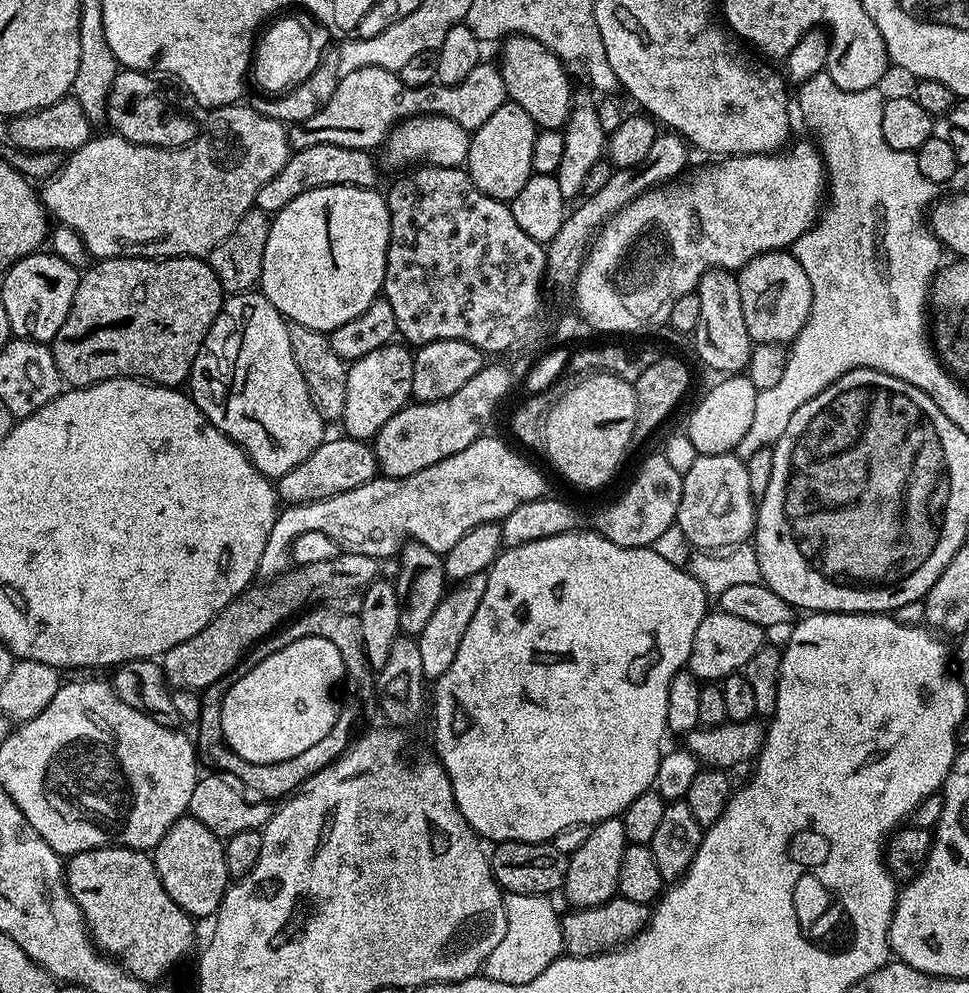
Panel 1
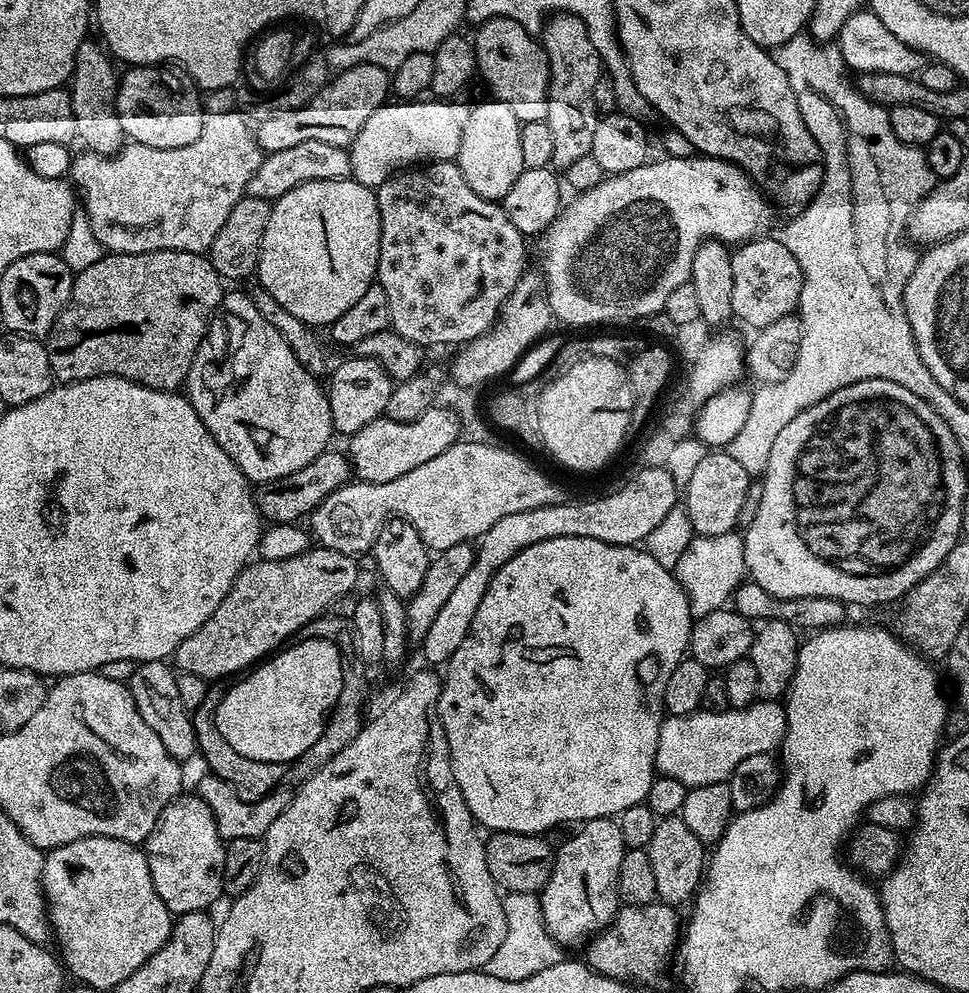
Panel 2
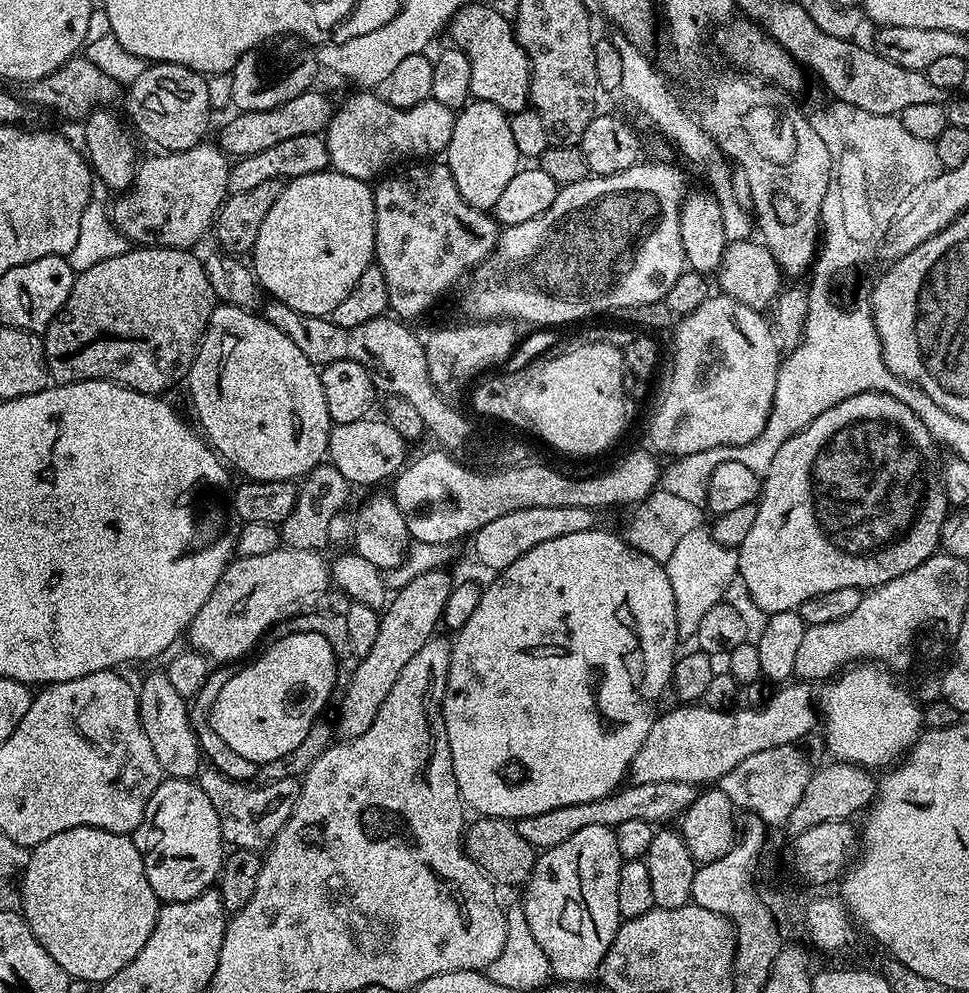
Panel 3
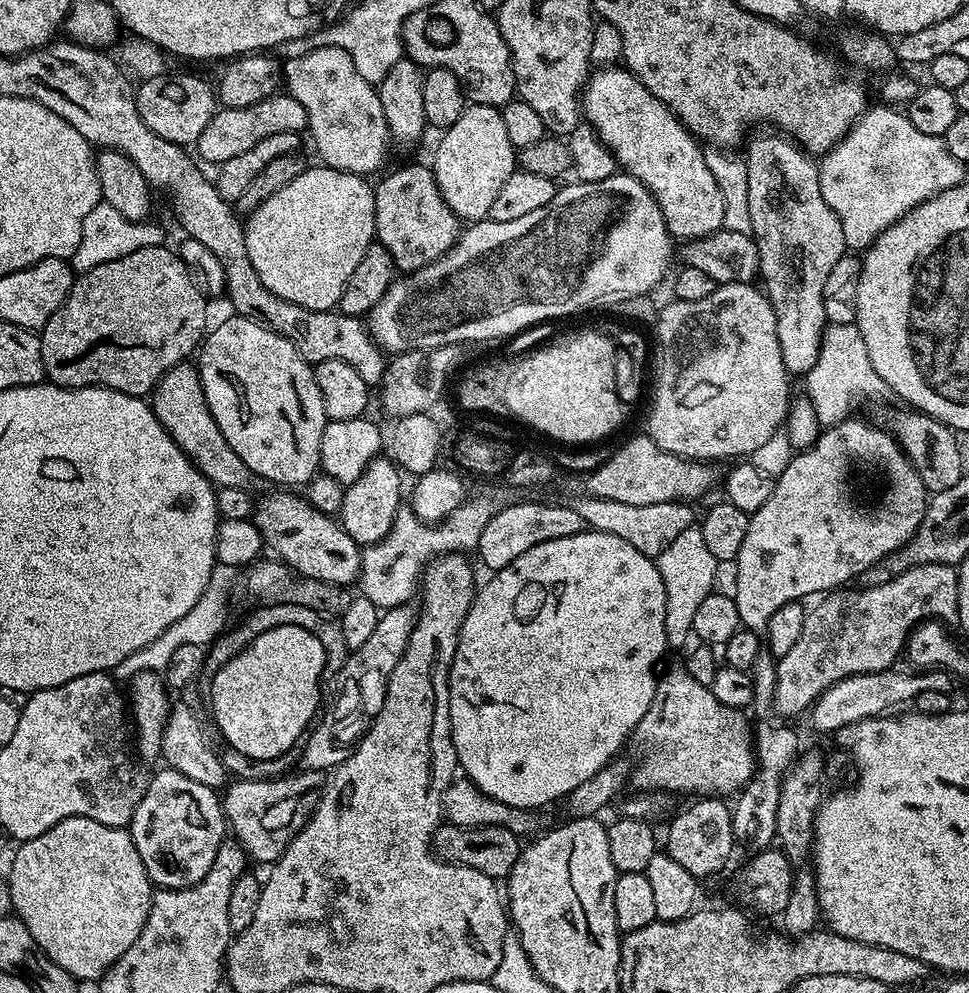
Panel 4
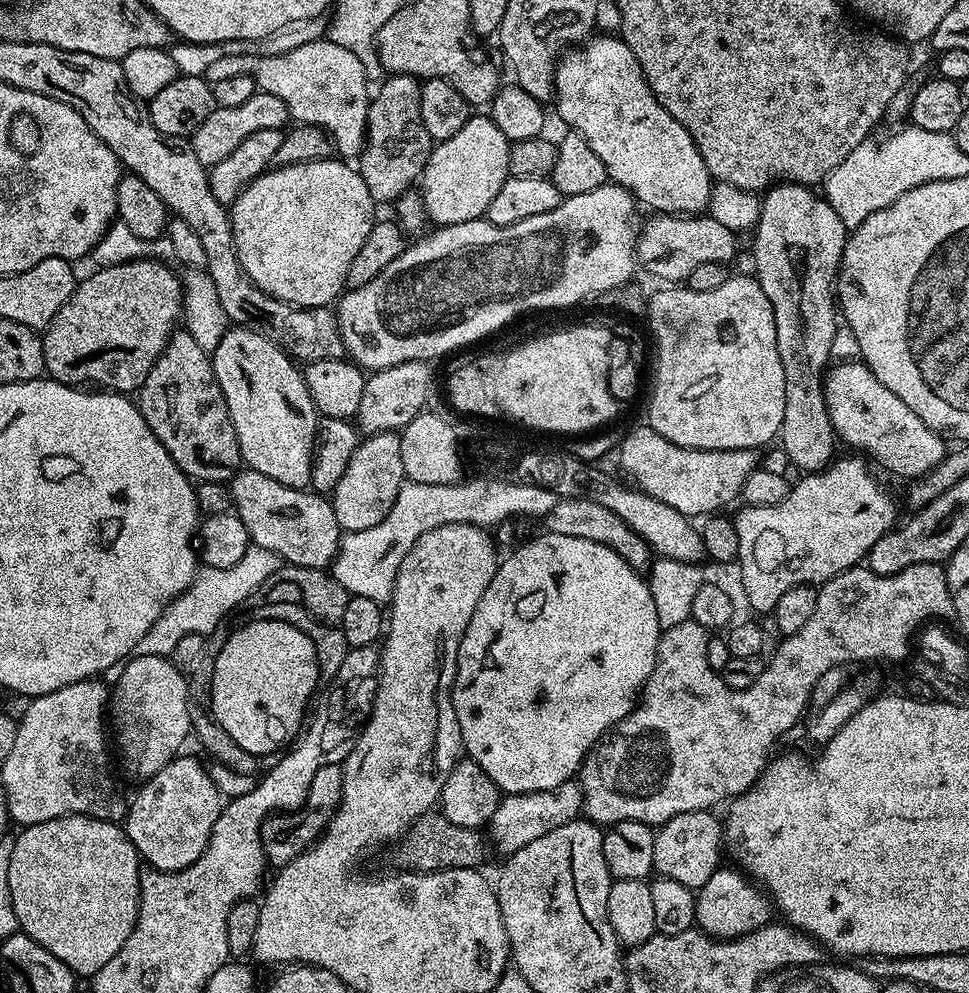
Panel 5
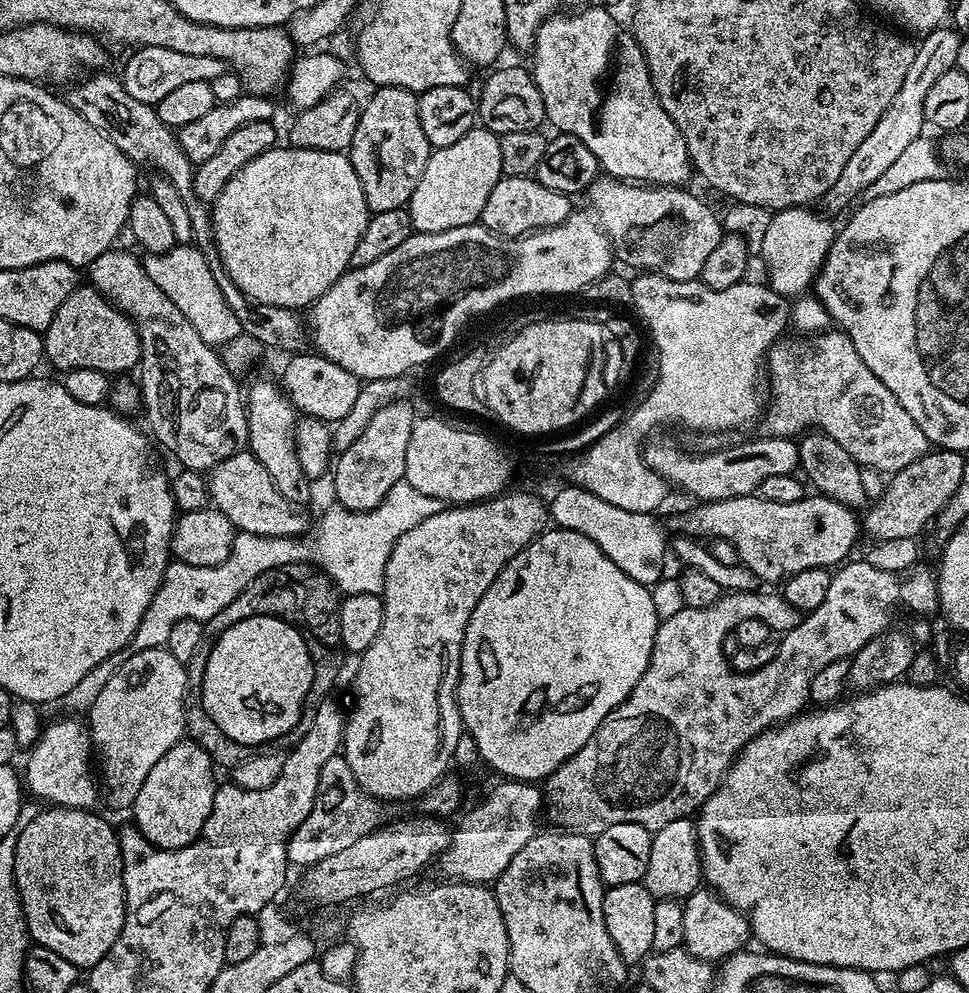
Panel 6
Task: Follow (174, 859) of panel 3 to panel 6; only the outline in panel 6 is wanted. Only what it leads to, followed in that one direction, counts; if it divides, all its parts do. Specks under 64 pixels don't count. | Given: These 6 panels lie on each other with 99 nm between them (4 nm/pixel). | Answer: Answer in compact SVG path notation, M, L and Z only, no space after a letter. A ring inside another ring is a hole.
M191 738L177 741L150 770L136 800L130 807L130 814L136 819L133 820L134 827L156 848L178 850L193 844L199 838L202 826L206 826L206 818L214 806L214 794L218 787L218 779L216 780L212 771L214 771L212 759L210 754L206 754L206 750L202 750L202 746L195 744Z

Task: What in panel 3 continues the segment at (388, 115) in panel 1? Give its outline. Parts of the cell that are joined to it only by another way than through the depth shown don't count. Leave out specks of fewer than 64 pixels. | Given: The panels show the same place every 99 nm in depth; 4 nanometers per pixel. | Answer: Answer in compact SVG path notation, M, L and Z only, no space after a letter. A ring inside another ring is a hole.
M309 90L298 94L298 98L290 98L290 102L282 102L282 106L274 106L274 110L254 110L253 112L236 112L233 120L224 124L220 132L218 146L229 158L239 158L250 154L259 154L278 142L287 142L290 138L299 138L302 134L321 135L327 129L334 104L331 104L322 93Z

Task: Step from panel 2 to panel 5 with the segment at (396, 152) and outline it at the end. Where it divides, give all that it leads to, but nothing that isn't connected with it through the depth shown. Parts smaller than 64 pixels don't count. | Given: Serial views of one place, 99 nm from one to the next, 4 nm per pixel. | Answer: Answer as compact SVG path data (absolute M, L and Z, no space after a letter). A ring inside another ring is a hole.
M327 38L306 42L304 46L282 55L224 54L203 69L202 75L209 84L222 82L234 75L254 78L259 91L281 98L295 123L313 124L328 133L335 151L341 157L356 158L364 151L364 136L368 133L370 81L362 70L362 62L358 62L350 50Z

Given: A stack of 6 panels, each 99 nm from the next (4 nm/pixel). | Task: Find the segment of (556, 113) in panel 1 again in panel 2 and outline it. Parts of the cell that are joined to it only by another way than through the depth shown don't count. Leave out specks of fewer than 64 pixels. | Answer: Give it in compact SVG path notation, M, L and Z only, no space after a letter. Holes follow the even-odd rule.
M496 16L475 29L476 70L489 88L491 99L506 102L521 124L548 118L548 55L533 33L505 16Z

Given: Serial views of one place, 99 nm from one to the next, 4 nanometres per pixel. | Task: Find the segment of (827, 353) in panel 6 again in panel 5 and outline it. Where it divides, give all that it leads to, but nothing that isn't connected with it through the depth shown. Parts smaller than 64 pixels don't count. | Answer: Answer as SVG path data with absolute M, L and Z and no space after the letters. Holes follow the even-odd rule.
M855 359L833 363L824 378L824 397L837 437L852 447L849 449L865 454L869 461L877 460L886 471L905 476L905 481L920 479L944 460L945 437L930 430L898 394L886 390L867 364Z

